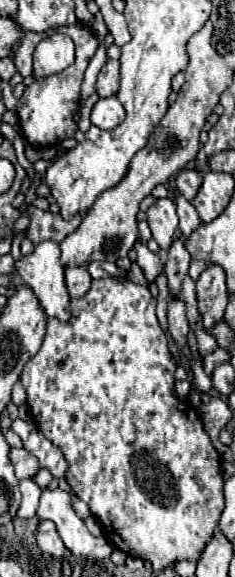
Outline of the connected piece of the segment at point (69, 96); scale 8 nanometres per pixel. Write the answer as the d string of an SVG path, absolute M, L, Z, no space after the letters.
M76 22L72 26L66 26L60 32L70 36L72 42L76 44L74 64L68 66L64 72L36 78L30 86L26 86L26 90L18 98L18 106L16 106L18 120L20 120L20 126L22 126L22 134L36 148L48 148L48 146L54 146L54 144L74 136L78 126L72 118L74 118L74 114L78 110L78 104L80 104L80 84L82 84L82 78L84 78L84 70L86 70L90 58L94 56L94 52L98 50L98 46L100 46L92 28L84 26L80 22Z

